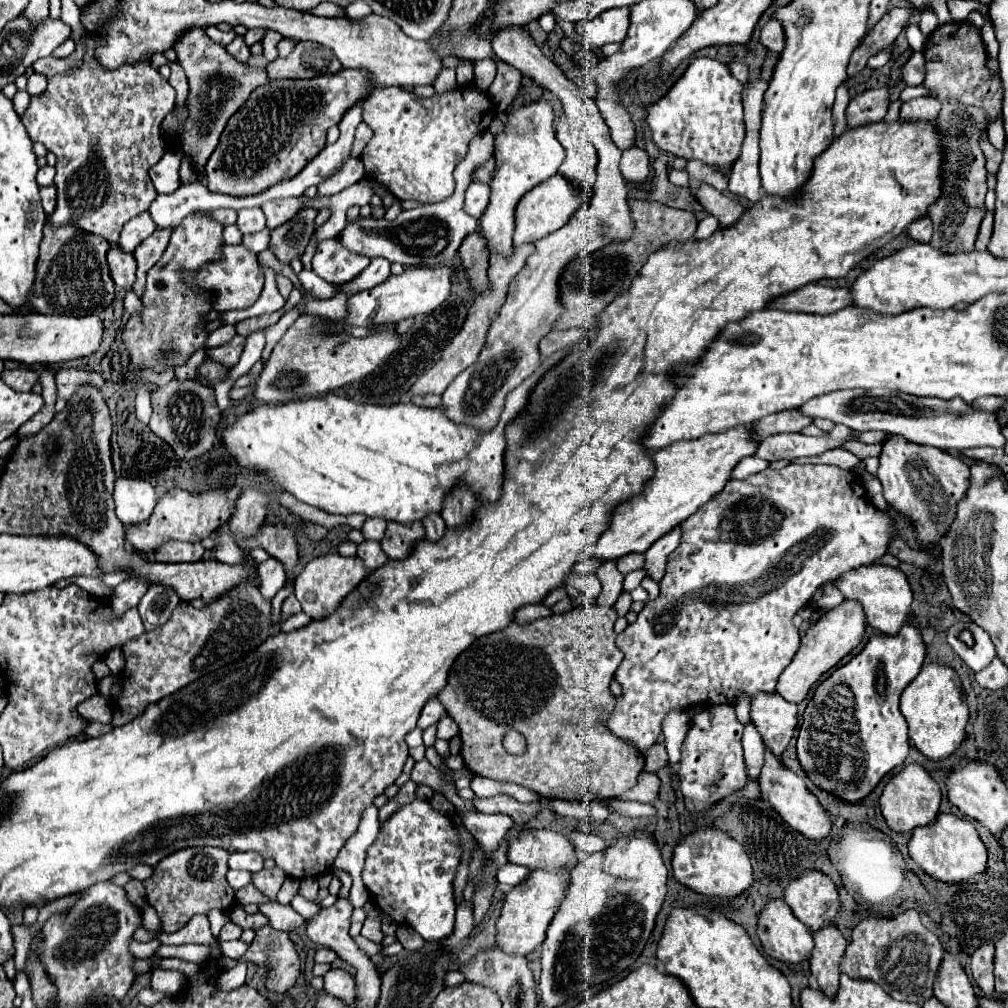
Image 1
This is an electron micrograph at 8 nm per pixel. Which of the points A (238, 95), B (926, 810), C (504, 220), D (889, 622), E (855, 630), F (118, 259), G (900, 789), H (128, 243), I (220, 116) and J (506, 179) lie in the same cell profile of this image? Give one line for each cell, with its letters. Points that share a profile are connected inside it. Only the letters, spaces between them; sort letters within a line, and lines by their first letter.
A I
B G
C J
D
E
F
H

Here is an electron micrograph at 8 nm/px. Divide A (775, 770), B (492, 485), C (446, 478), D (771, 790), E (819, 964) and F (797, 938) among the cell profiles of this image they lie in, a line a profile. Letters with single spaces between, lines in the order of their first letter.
A D
B C
E
F

